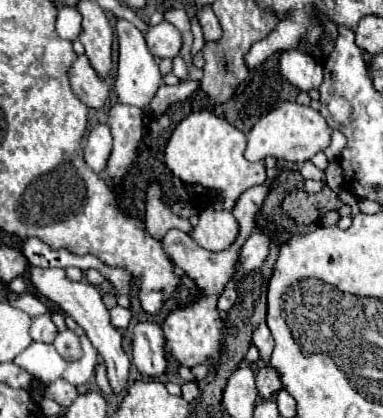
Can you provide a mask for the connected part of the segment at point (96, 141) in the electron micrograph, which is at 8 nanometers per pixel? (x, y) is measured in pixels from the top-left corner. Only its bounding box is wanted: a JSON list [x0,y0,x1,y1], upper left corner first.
[84,124,112,174]

